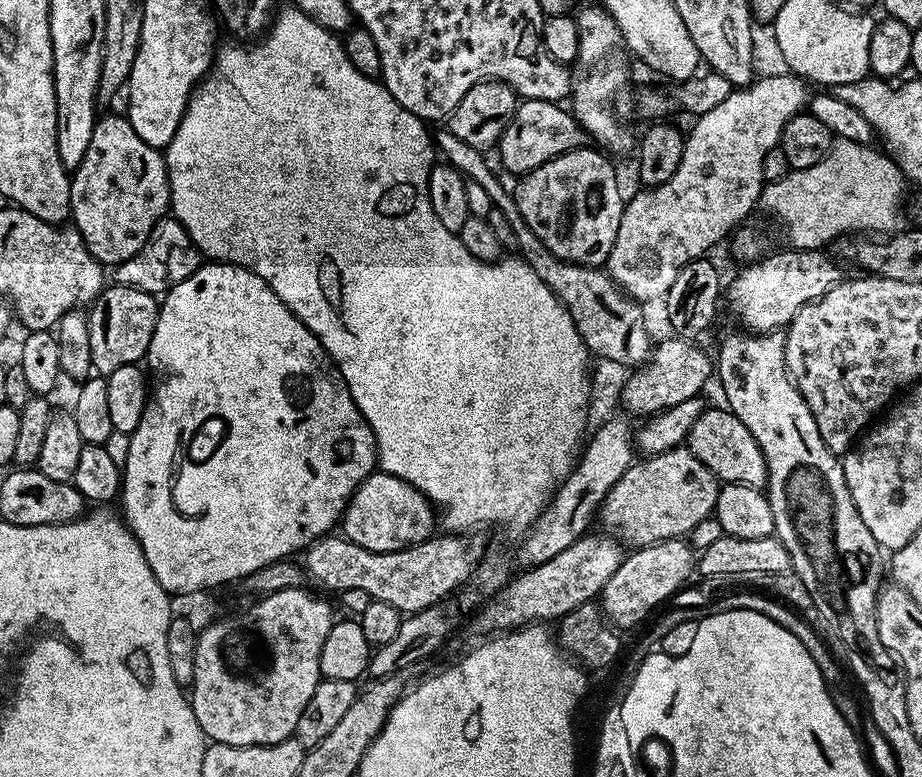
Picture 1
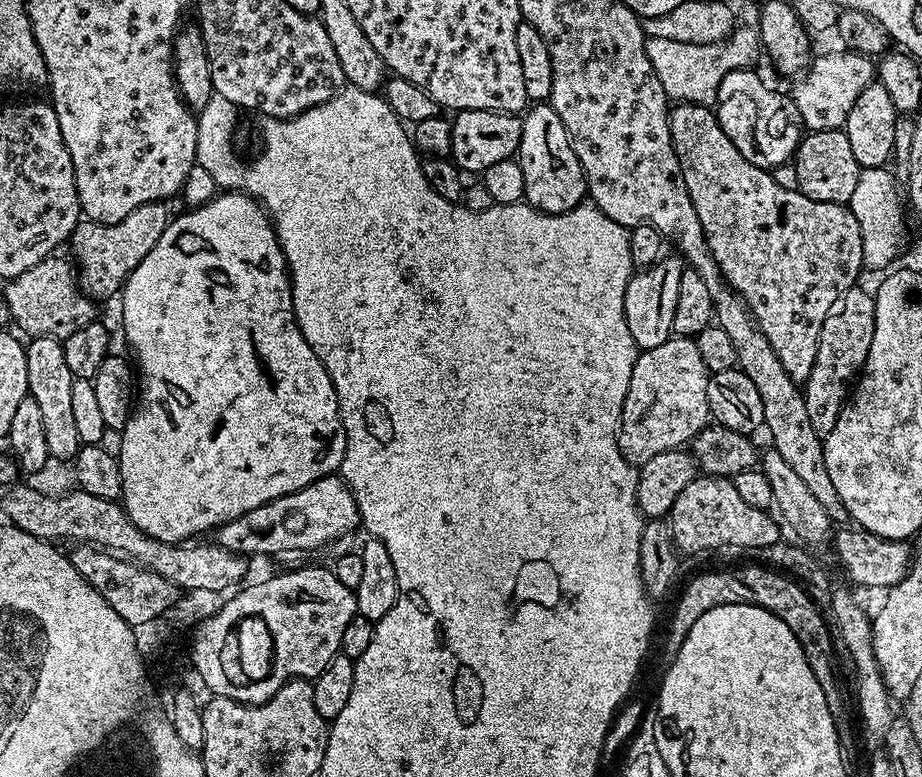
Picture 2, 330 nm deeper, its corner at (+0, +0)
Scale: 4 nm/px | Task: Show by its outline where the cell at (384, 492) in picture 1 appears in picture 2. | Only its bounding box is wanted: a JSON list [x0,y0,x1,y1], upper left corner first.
[214,474,359,558]

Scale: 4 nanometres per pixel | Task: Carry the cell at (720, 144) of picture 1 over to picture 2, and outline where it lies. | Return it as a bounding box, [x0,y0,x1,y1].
[790,52,876,132]

